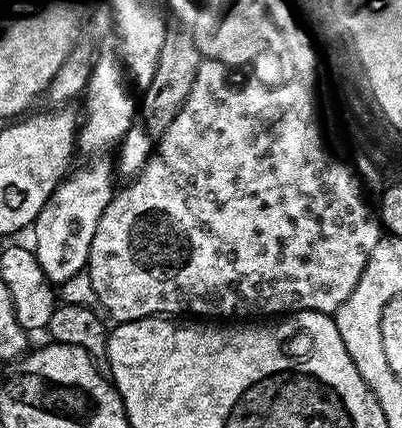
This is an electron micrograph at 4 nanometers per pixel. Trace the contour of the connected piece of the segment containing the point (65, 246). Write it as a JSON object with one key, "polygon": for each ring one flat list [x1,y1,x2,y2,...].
{"polygon":[[93,160,90,166,70,173,49,197,47,204,39,212,31,227,33,242,31,249,39,260,39,268,54,284,69,282,77,273,84,271,89,265,91,240,95,240,95,228,99,228,99,220,113,199,115,185,115,166,109,160]]}

